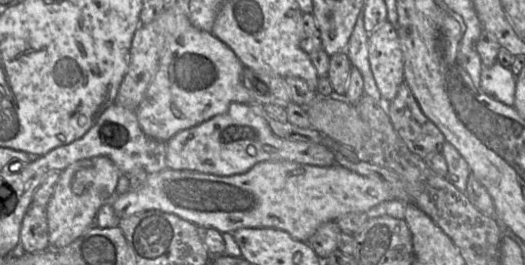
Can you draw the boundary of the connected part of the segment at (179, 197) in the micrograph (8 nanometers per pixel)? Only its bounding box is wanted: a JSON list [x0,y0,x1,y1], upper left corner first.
[109,161,393,242]

